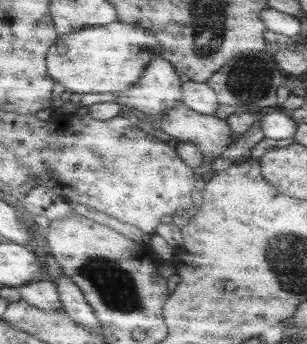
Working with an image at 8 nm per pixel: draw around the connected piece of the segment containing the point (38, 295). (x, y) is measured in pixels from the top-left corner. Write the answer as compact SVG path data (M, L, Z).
M30 281L30 283L22 285L18 291L20 291L20 299L26 301L26 305L30 305L42 313L54 311L54 313L64 315L56 283L52 283L52 281Z

